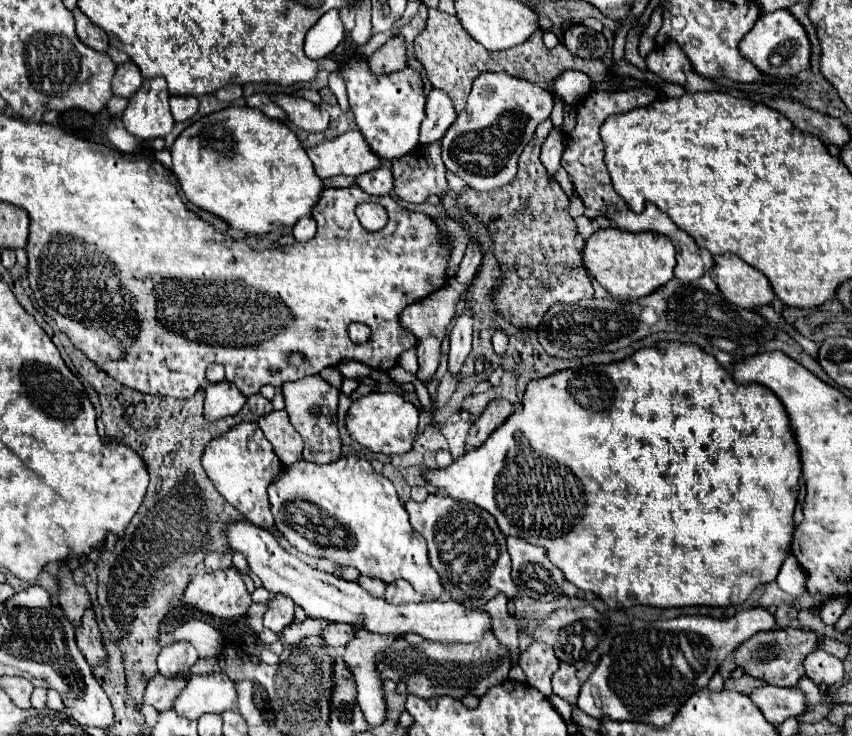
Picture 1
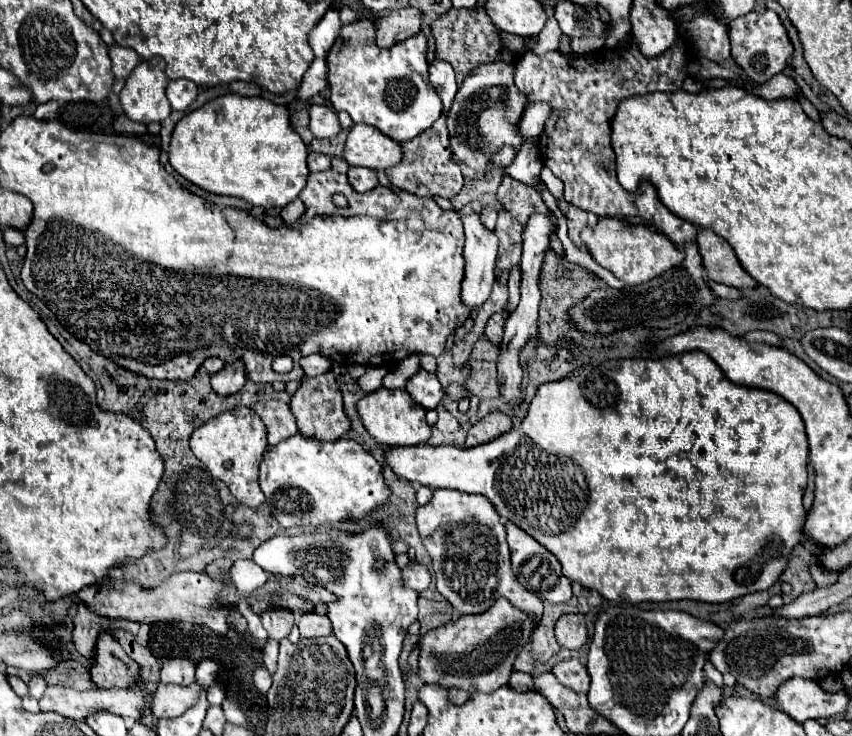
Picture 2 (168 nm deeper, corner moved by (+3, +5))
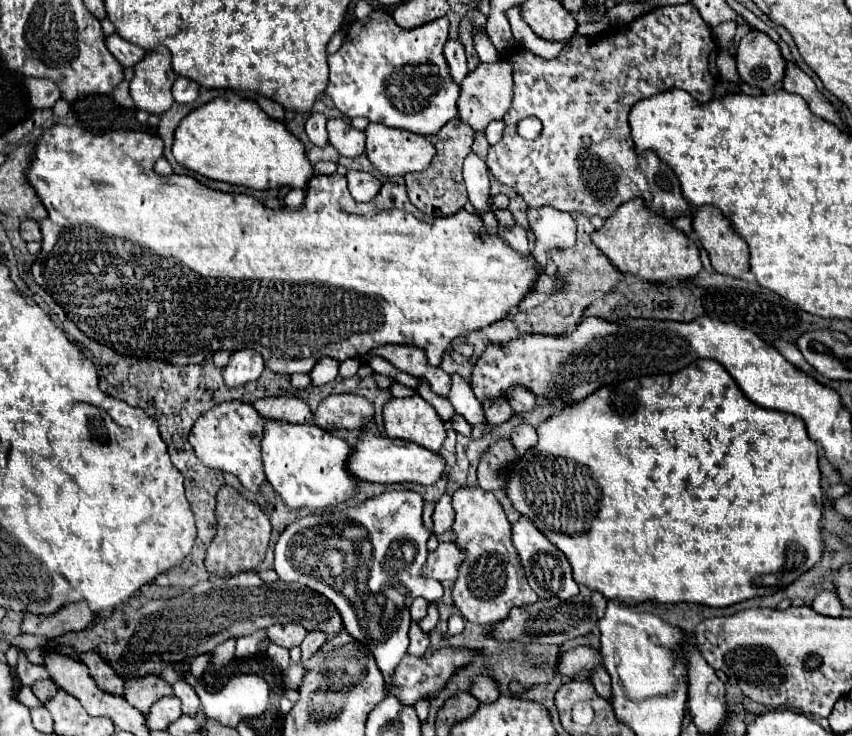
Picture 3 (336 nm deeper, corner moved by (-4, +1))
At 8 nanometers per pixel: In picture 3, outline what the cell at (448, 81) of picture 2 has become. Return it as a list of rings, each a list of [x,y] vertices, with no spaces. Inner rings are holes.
[[[448,41],[444,45],[444,57],[450,69],[450,75],[454,79],[456,85],[460,85],[464,81],[464,77],[468,75],[468,67],[466,67],[466,55],[462,51],[462,45],[458,41]]]

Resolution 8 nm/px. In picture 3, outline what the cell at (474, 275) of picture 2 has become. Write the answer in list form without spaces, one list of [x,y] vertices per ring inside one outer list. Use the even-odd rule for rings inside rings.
[[[470,153],[464,159],[464,183],[468,189],[468,199],[472,207],[476,209],[476,215],[484,223],[484,233],[482,235],[498,235],[498,221],[494,211],[488,205],[490,199],[490,185],[488,185],[488,167],[486,163]]]

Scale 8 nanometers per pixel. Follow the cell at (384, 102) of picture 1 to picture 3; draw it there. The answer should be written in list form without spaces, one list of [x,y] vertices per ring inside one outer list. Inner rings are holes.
[[[372,11],[368,17],[368,23],[366,19],[356,21],[350,27],[338,53],[328,57],[330,79],[328,79],[326,93],[332,97],[336,109],[342,111],[344,117],[348,119],[366,117],[368,121],[386,123],[388,127],[404,129],[416,135],[424,135],[424,137],[434,135],[450,119],[458,115],[456,101],[458,101],[460,87],[450,79],[446,59],[442,55],[442,47],[446,41],[448,41],[448,19],[444,17],[406,31],[406,29],[400,29],[394,23],[392,15],[388,15],[386,11]]]

